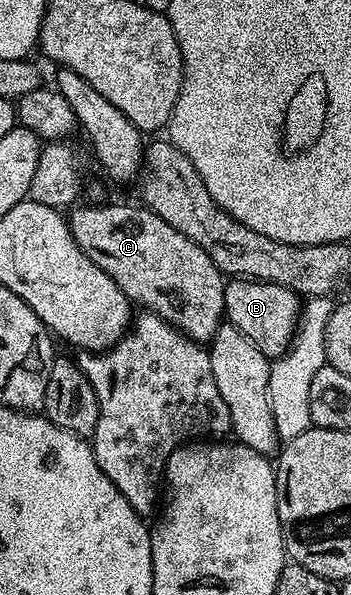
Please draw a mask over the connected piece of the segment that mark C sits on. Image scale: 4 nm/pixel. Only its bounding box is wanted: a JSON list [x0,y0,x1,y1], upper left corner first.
[68,204,227,344]

